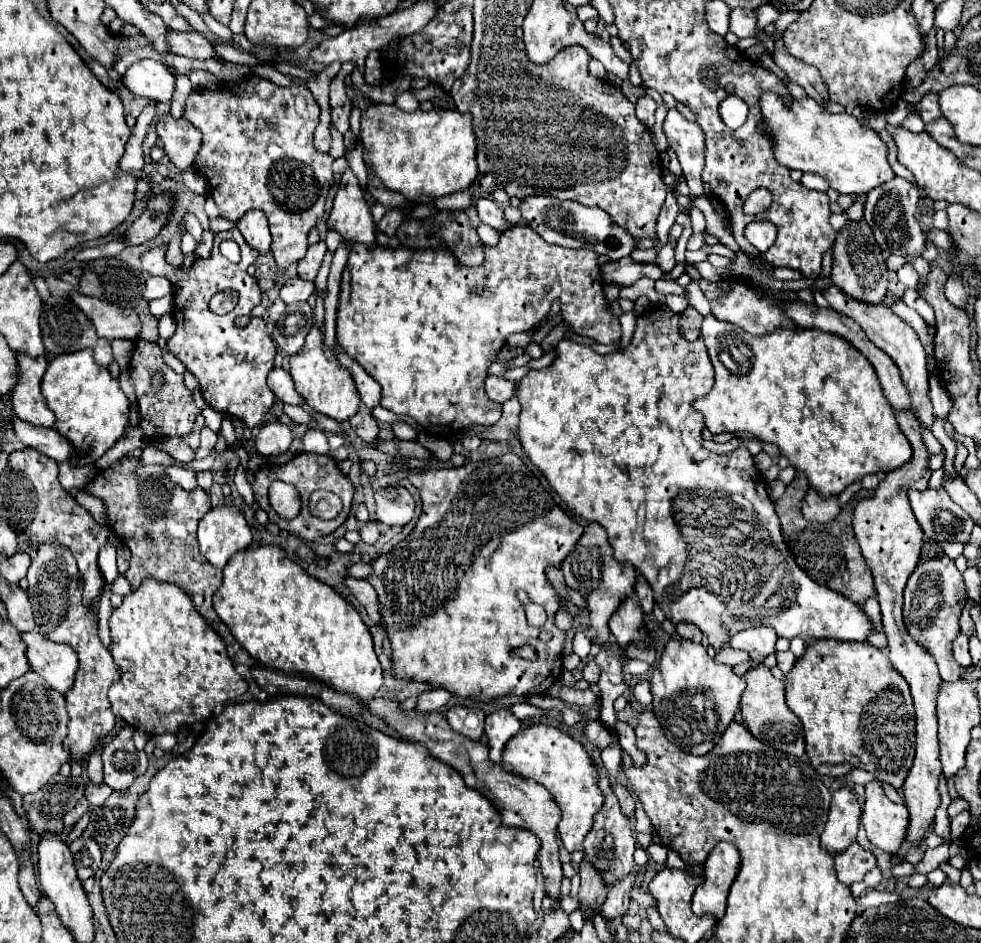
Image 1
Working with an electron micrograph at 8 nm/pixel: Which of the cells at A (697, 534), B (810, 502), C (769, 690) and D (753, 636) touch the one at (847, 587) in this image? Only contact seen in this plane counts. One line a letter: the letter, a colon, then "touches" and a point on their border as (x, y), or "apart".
A: touches (802, 569)
B: touches (817, 522)
C: apart
D: apart

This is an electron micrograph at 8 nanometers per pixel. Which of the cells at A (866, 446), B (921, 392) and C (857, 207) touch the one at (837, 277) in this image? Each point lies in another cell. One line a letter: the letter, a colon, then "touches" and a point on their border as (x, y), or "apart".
A: apart
B: touches (854, 298)
C: touches (855, 221)

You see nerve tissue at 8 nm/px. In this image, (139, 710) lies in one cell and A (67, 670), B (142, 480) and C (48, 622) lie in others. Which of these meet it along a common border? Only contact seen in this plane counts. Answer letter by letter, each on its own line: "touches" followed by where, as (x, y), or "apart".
A: apart
B: touches (195, 608)
C: touches (112, 684)

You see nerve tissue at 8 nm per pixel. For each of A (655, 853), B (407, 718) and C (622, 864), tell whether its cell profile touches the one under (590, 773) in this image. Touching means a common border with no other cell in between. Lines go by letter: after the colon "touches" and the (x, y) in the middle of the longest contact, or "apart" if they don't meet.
A: apart
B: touches (542, 787)
C: touches (598, 810)

